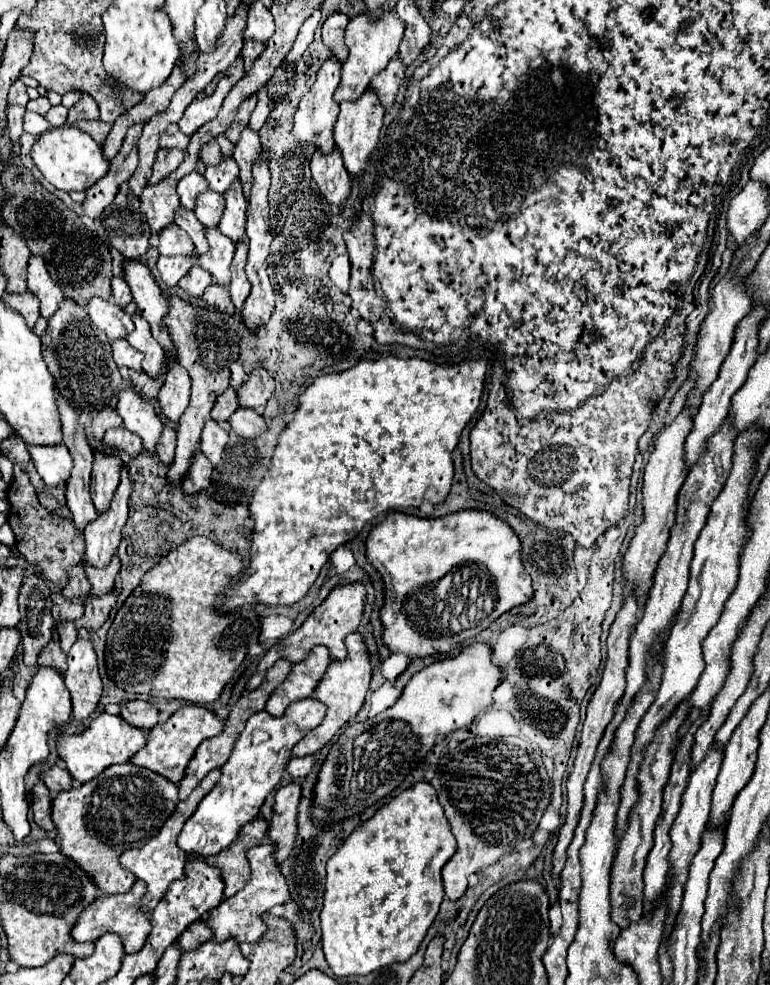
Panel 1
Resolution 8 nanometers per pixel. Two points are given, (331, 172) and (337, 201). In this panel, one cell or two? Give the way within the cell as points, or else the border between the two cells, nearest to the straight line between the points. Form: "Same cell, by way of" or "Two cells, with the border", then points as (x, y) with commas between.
Same cell, by way of (337, 178), (339, 196)

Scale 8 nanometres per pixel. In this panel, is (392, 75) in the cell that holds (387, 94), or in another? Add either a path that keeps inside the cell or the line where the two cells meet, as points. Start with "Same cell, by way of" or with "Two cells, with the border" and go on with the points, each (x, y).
Same cell, by way of (388, 85)

